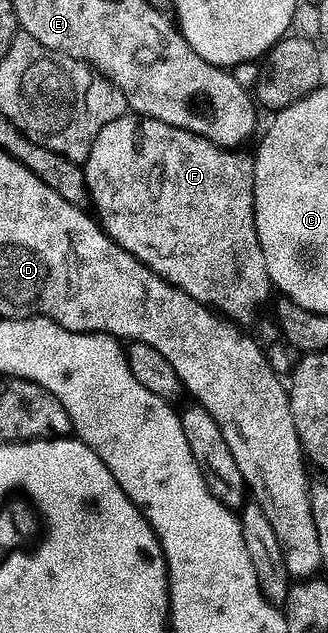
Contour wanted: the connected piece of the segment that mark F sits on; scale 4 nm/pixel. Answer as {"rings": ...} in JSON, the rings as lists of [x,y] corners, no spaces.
{"rings":[[[126,115],[110,123],[110,127],[106,127],[102,135],[98,135],[82,168],[88,184],[90,205],[96,208],[95,216],[104,232],[119,249],[141,261],[151,273],[157,273],[167,285],[172,285],[186,295],[190,295],[190,299],[194,299],[199,305],[205,305],[207,309],[223,315],[229,322],[245,327],[244,325],[250,324],[255,319],[256,312],[267,303],[268,296],[274,293],[274,286],[266,267],[266,255],[262,251],[262,243],[256,226],[256,171],[251,160],[239,161],[236,157],[239,156],[235,152],[219,149],[217,145],[211,145],[206,139],[185,129],[170,127],[161,121],[141,119],[136,115]]]}

